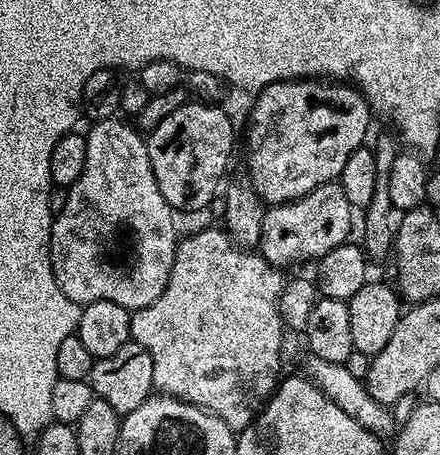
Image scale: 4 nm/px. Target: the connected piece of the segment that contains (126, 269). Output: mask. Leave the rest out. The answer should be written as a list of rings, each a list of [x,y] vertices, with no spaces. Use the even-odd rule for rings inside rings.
[[[122,118],[101,119],[90,124],[91,128],[85,131],[87,136],[87,156],[85,157],[85,169],[79,180],[72,187],[66,188],[67,200],[63,208],[58,208],[51,224],[51,264],[53,265],[53,277],[57,277],[57,285],[69,301],[86,305],[97,301],[113,301],[113,305],[121,305],[129,312],[141,309],[145,305],[153,305],[161,297],[165,285],[171,276],[173,261],[175,260],[175,248],[177,246],[177,234],[175,235],[176,212],[161,197],[161,189],[157,189],[157,177],[153,177],[153,165],[149,161],[146,138],[134,126],[131,127]]]

